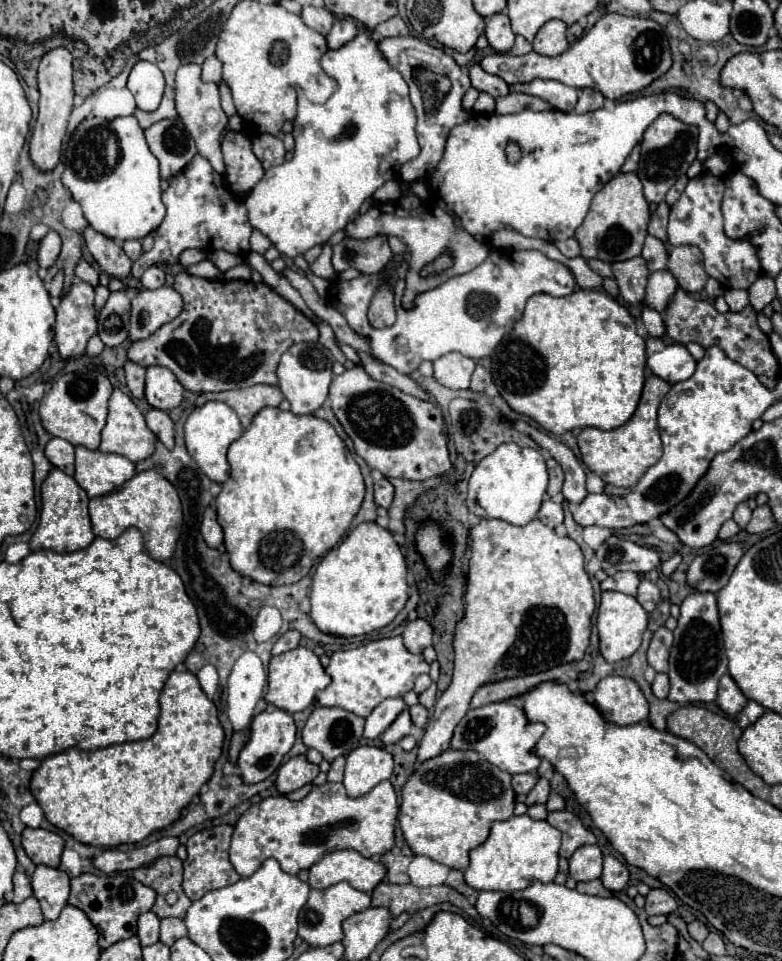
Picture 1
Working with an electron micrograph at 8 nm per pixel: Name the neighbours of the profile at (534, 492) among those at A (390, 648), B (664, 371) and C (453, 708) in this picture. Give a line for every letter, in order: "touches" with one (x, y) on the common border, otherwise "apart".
A: apart
B: apart
C: touches (508, 521)

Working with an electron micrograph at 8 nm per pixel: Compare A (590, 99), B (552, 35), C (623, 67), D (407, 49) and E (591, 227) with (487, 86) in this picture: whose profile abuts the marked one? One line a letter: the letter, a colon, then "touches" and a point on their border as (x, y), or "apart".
A: apart
B: apart
C: touches (493, 73)
D: touches (469, 77)
E: apart

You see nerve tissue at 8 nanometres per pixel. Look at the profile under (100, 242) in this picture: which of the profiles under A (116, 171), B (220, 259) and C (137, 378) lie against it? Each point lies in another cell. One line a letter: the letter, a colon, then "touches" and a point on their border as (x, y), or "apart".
A: touches (103, 234)
B: apart
C: apart

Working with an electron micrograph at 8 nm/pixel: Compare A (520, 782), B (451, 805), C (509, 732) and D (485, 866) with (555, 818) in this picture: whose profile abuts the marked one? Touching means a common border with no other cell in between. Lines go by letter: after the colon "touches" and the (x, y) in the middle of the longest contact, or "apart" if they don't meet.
A: apart
B: apart
C: apart
D: touches (558, 831)

